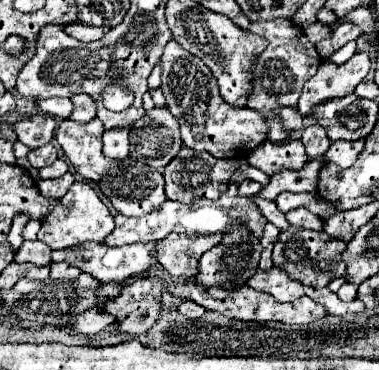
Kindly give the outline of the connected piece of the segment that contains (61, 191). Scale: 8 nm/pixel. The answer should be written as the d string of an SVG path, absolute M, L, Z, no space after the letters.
M66 172L64 176L56 178L56 180L40 180L38 182L38 188L44 196L50 196L50 198L62 198L68 188L74 184L74 176L72 172Z

